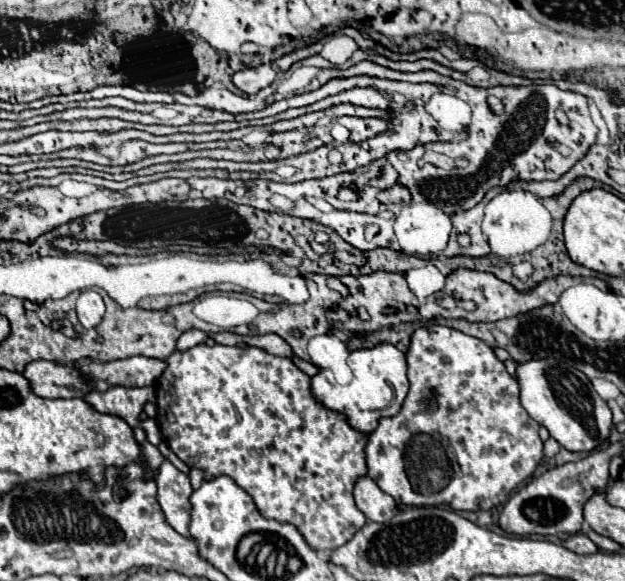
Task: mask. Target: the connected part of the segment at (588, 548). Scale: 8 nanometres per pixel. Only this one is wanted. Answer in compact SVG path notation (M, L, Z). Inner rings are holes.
M573 534L563 540L563 546L575 554L595 554L599 552L599 546L591 542L585 534Z

